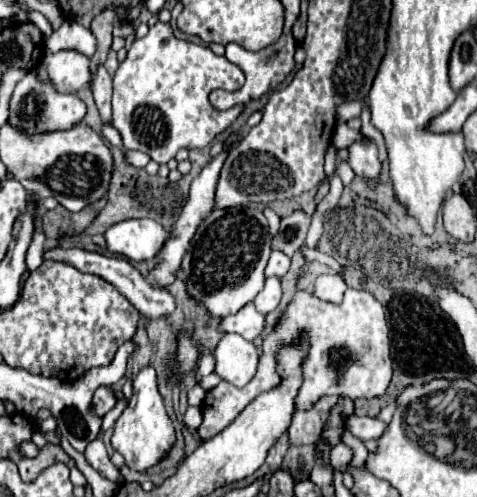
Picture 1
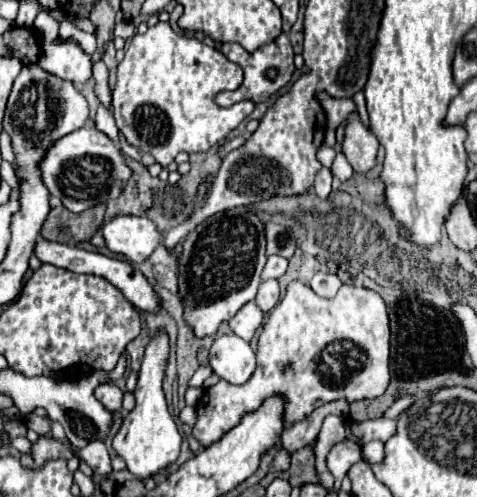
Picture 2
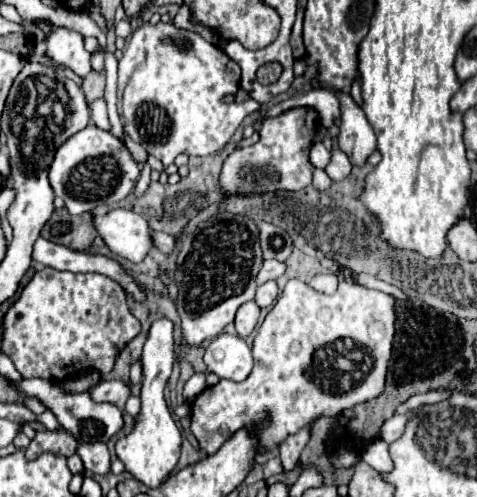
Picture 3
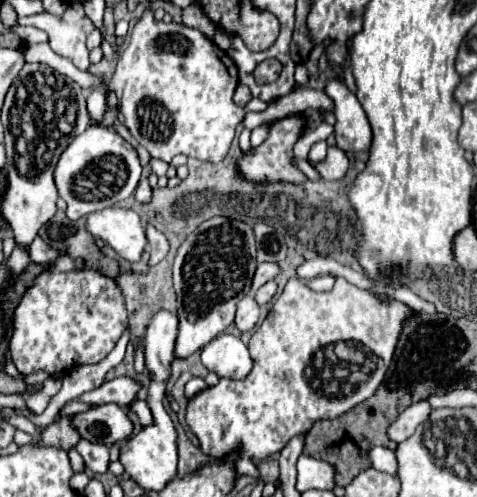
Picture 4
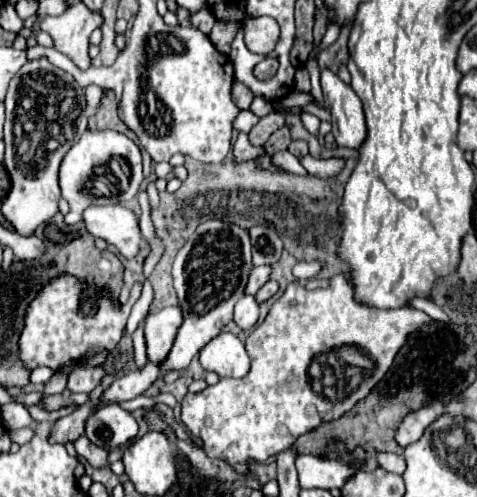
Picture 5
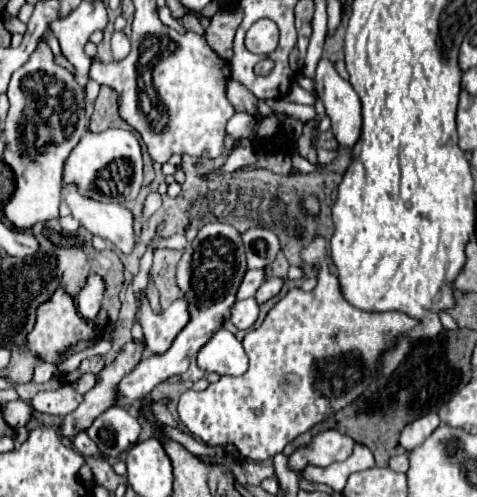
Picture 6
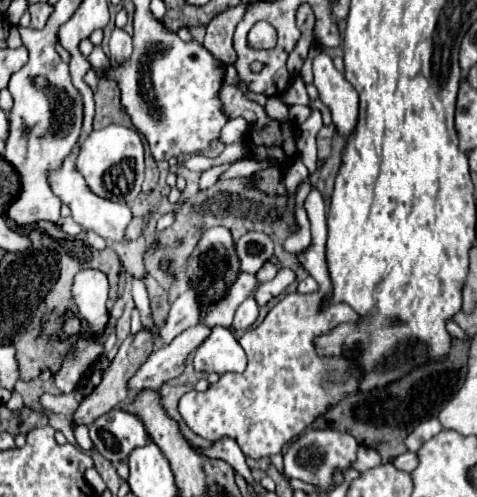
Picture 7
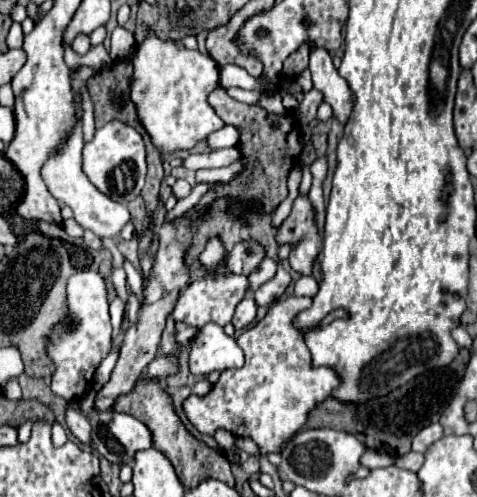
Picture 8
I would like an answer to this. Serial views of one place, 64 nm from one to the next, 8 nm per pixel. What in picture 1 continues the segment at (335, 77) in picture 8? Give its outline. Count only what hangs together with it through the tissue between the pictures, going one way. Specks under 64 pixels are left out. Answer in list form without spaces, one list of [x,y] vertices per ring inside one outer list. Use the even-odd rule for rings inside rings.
[[[364,136],[364,142],[350,144],[348,146],[348,162],[356,176],[366,178],[368,182],[376,182],[380,174],[380,160],[378,160],[378,148],[372,138]]]

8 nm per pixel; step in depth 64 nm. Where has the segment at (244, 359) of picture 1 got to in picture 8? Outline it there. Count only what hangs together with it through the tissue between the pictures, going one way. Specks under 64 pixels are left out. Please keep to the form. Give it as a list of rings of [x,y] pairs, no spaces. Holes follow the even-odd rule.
[[[218,324],[200,326],[198,334],[188,344],[188,350],[188,366],[192,376],[208,376],[214,370],[222,372],[244,364],[244,352]]]

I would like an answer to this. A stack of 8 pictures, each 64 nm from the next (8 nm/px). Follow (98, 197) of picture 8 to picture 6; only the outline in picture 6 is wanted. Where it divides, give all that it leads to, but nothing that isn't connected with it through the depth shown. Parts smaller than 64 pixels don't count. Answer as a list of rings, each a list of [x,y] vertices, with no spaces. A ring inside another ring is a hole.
[[[74,184],[62,186],[62,198],[72,210],[72,216],[92,234],[110,240],[114,246],[118,246],[124,254],[128,254],[136,242],[132,232],[132,212],[124,208],[122,204],[110,204],[110,202],[98,202],[88,200],[86,196],[78,194],[78,188]]]

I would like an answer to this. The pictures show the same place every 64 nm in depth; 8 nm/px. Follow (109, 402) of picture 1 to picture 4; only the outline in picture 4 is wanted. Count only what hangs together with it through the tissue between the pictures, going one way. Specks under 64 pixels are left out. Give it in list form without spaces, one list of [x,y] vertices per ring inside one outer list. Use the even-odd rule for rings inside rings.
[[[122,376],[122,378],[114,378],[110,382],[104,382],[96,390],[84,392],[78,400],[86,402],[86,404],[98,404],[98,406],[114,402],[114,404],[118,404],[118,406],[124,408],[128,402],[132,402],[136,398],[136,394],[138,394],[140,388],[142,388],[140,382],[136,382],[134,378]]]

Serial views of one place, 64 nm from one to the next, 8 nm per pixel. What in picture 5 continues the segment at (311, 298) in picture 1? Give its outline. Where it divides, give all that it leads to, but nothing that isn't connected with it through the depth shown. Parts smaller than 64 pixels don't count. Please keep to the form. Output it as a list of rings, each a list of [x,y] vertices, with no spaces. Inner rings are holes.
[[[344,274],[332,276],[326,288],[316,290],[306,290],[302,284],[294,282],[286,288],[282,298],[274,302],[266,320],[246,338],[246,352],[252,360],[250,372],[240,380],[220,378],[218,384],[208,386],[202,392],[188,392],[182,400],[180,418],[186,428],[202,440],[202,448],[210,458],[222,458],[238,472],[246,474],[250,460],[264,462],[270,456],[288,450],[298,436],[314,430],[322,422],[340,418],[344,412],[354,408],[356,402],[366,398],[392,366],[404,340],[428,322],[430,316],[416,308],[380,310],[356,304],[354,288]],[[346,346],[354,346],[358,356],[342,358],[340,354]]]

